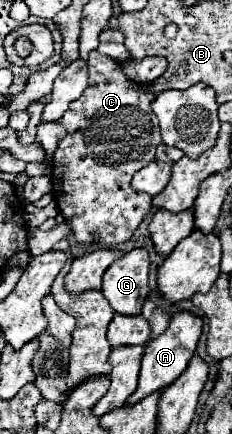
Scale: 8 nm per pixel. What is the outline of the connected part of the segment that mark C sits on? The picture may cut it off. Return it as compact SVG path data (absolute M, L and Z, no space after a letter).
M97 50L89 54L87 64L89 86L57 120L67 132L53 154L53 194L77 242L119 246L151 212L151 196L135 192L131 178L155 160L155 148L161 144L157 116L151 110L155 96L133 90L133 82L119 70L119 64Z

